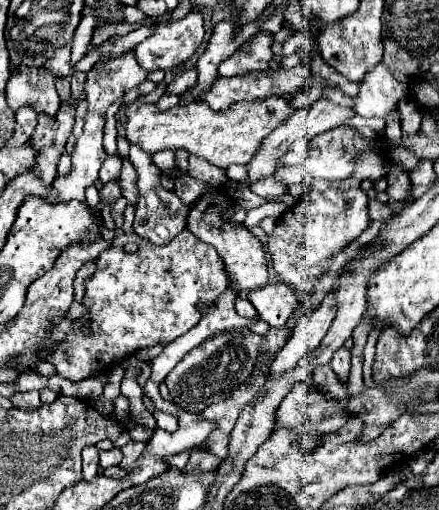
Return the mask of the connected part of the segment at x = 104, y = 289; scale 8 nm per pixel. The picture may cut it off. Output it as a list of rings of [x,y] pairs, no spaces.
[[[190,230],[180,232],[172,242],[164,246],[148,244],[148,240],[140,236],[132,236],[138,244],[138,250],[134,254],[126,252],[122,242],[112,242],[108,250],[104,250],[98,256],[96,272],[86,278],[86,296],[84,304],[92,310],[92,334],[84,336],[80,332],[82,320],[74,324],[74,332],[68,334],[68,338],[58,346],[56,352],[44,356],[54,368],[58,370],[58,376],[70,378],[70,380],[84,380],[90,376],[96,376],[102,370],[110,370],[118,360],[128,358],[132,352],[140,348],[152,348],[156,344],[168,344],[176,340],[178,336],[186,334],[190,328],[194,328],[200,322],[200,312],[196,308],[198,302],[212,302],[216,300],[228,286],[228,276],[224,270],[224,260],[220,254],[206,242],[198,240]]]

